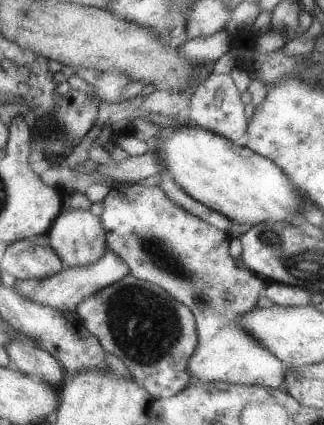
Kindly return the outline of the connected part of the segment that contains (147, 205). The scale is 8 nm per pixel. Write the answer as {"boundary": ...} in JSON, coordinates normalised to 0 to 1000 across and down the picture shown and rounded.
{"boundary":[[[407,431],[361,435],[330,452],[315,485],[306,513],[321,539],[327,586],[398,626],[410,652],[491,673],[590,729],[605,760],[608,812],[577,847],[574,866],[586,892],[602,889],[627,901],[861,911],[877,896],[877,854],[753,781],[735,762],[735,746],[790,720],[793,699],[806,694],[824,661],[762,631],[738,631],[747,621],[704,593],[707,555],[540,482],[491,438]]]}

